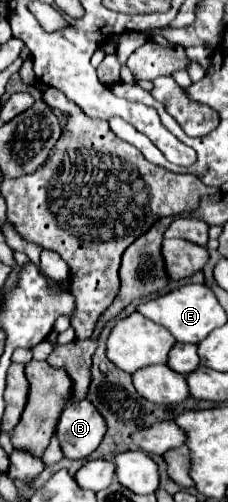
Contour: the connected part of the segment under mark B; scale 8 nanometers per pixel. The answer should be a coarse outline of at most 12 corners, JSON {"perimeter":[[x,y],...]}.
{"perimeter":[[88,399],[64,409],[56,437],[66,459],[86,459],[104,437]]}

